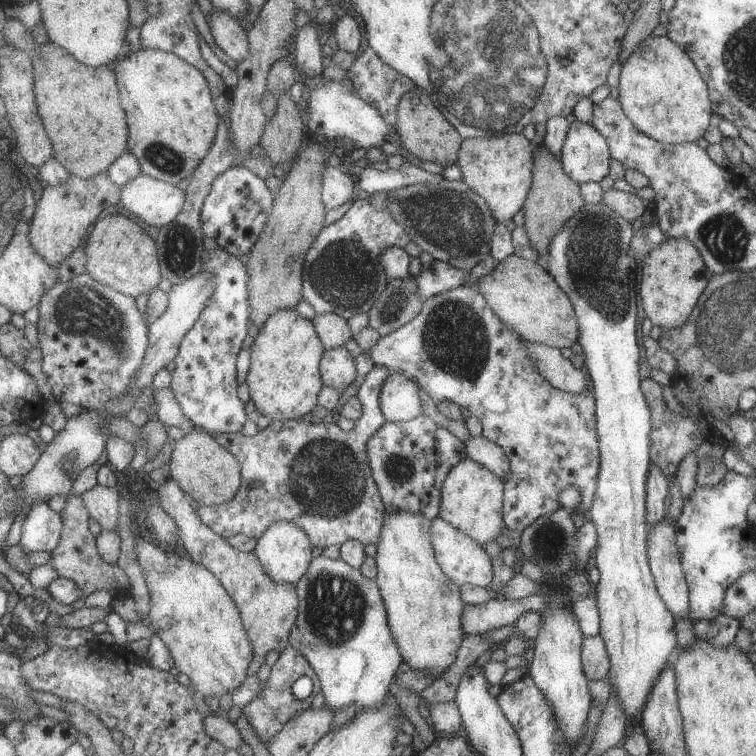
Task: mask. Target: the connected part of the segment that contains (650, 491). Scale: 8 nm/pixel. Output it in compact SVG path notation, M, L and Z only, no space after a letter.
M651 463L648 468L645 489L646 521L649 527L665 517L667 508L663 504L663 498L667 496L668 488L668 478L655 463Z

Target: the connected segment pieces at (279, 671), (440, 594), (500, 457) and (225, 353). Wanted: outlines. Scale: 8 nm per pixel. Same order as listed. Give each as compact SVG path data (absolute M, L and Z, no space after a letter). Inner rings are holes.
M291 645L285 652L279 654L278 660L271 667L269 679L263 684L262 691L243 708L243 714L258 732L259 738L269 747L272 740L282 731L289 720L312 707L316 694L321 691L322 680L317 671L307 658ZM301 676L308 676L313 680L312 695L306 699L297 699L297 696L293 694L293 682L297 682Z
M387 512L375 559L378 562L377 580L388 608L389 624L406 663L411 669L421 669L428 675L438 677L453 664L458 655L464 636L461 620L465 604L460 596L459 586L445 576L443 569L437 564L431 543L431 524L432 521L419 513Z
M482 434L471 436L464 441L466 457L477 464L484 465L490 473L505 480L510 469L509 461L502 448L492 440L486 439Z
M225 249L218 251L215 256L206 256L205 271L212 274L216 289L208 300L207 308L181 343L168 387L175 391L184 413L197 428L213 432L217 436L224 433L237 434L249 420L245 410L246 403L239 398L237 392L237 358L243 348L243 340L249 334L249 322L252 320L250 274L247 264Z

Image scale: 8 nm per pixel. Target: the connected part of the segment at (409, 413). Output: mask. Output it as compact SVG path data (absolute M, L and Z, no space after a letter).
M403 373L389 375L380 401L389 421L410 421L423 415L420 384Z

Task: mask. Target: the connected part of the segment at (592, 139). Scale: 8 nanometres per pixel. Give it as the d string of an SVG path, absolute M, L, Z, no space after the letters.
M581 121L568 124L559 161L573 182L599 182L608 174L610 159L607 141L600 132Z

